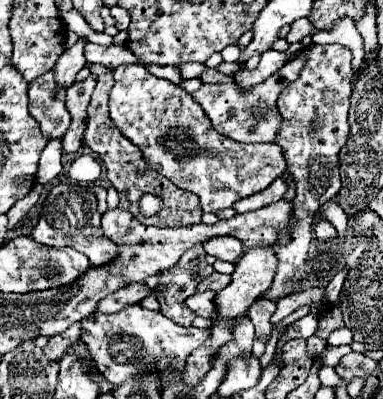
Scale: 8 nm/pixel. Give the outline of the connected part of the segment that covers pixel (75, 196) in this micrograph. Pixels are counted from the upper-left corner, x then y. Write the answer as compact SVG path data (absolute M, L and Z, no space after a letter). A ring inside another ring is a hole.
M65 183L55 185L43 203L43 213L31 237L37 243L49 247L73 247L79 253L87 255L93 267L103 267L117 259L115 243L107 239L101 229L101 213L97 211L97 197L87 187L81 189L77 185L65 185Z

